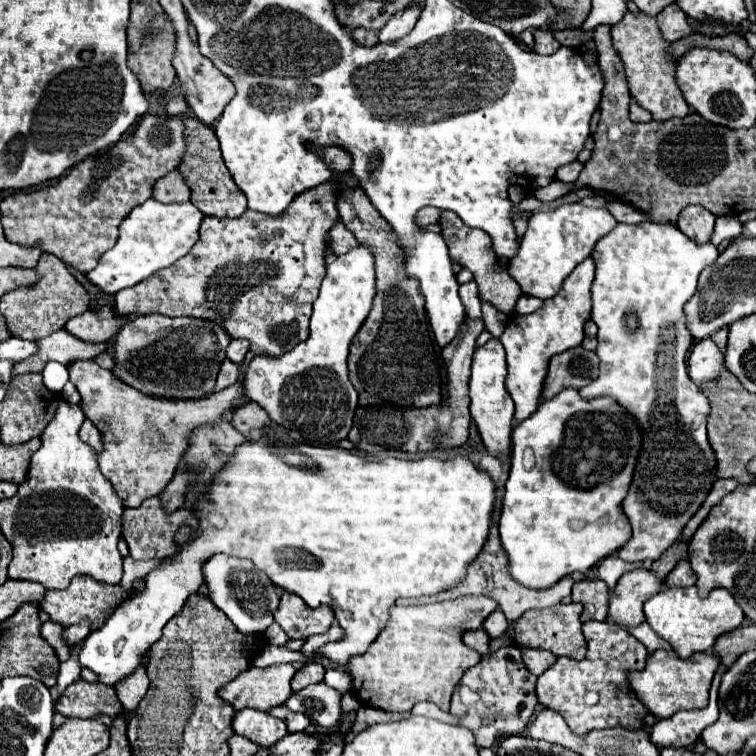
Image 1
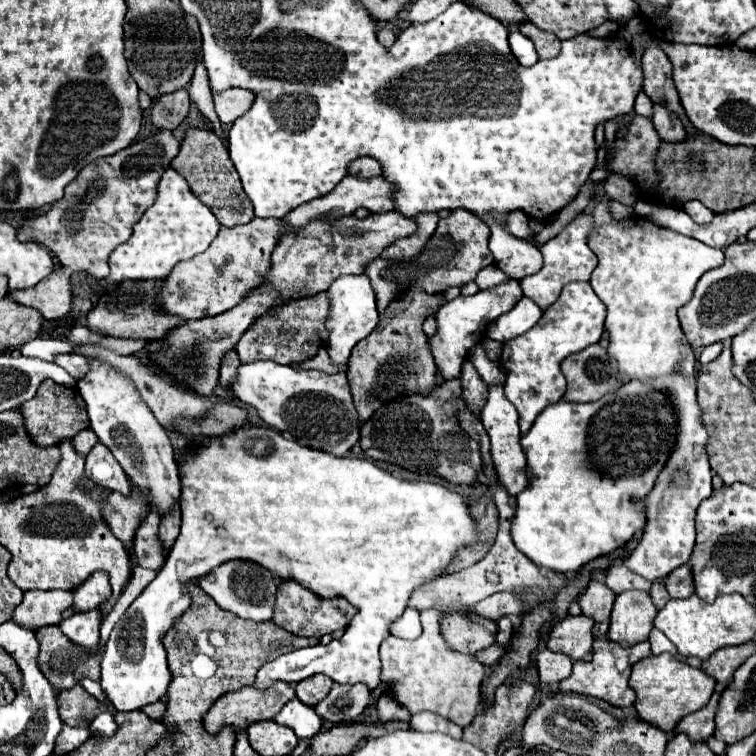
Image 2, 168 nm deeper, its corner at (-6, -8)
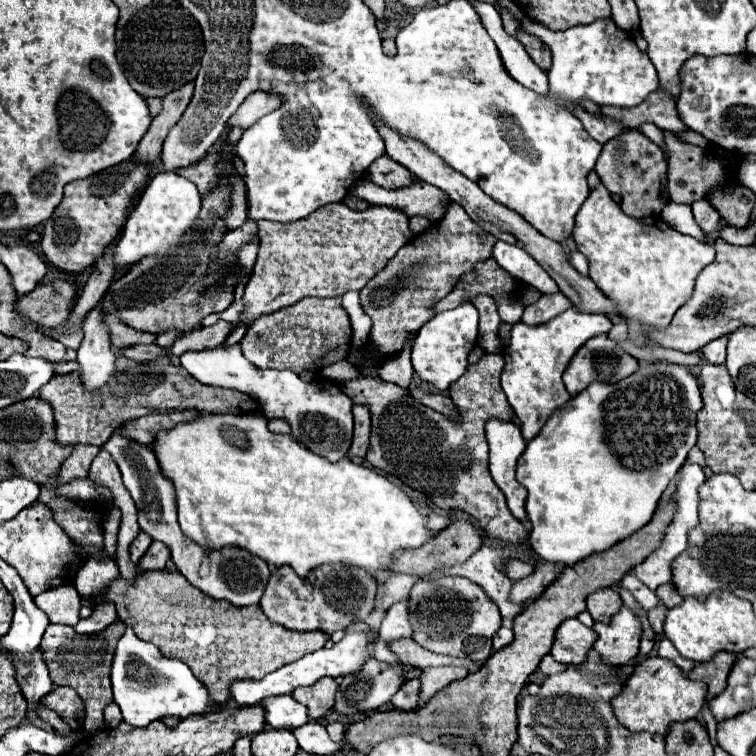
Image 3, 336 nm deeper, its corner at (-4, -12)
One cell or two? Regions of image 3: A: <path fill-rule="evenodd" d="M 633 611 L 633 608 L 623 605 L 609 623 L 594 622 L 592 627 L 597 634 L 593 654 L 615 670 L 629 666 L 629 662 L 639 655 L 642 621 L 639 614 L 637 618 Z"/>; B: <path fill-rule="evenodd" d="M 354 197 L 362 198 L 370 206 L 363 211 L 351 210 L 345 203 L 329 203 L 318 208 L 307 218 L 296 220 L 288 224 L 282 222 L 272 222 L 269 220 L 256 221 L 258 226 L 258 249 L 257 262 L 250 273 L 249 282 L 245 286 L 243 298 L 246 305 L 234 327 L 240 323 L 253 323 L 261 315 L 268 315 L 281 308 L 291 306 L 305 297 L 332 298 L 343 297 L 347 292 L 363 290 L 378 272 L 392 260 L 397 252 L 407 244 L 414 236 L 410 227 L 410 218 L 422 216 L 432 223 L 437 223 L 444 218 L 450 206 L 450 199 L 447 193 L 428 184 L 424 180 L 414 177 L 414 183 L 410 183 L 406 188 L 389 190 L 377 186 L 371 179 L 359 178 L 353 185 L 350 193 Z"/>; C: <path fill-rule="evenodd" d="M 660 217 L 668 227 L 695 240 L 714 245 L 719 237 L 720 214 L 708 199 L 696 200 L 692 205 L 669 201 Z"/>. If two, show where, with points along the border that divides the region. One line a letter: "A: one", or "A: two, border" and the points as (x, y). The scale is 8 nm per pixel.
A: one
B: two, border (370, 206), (377, 204), (390, 206), (402, 211), (409, 218)
C: two, border (692, 205), (691, 211), (695, 221), (705, 231), (717, 231)

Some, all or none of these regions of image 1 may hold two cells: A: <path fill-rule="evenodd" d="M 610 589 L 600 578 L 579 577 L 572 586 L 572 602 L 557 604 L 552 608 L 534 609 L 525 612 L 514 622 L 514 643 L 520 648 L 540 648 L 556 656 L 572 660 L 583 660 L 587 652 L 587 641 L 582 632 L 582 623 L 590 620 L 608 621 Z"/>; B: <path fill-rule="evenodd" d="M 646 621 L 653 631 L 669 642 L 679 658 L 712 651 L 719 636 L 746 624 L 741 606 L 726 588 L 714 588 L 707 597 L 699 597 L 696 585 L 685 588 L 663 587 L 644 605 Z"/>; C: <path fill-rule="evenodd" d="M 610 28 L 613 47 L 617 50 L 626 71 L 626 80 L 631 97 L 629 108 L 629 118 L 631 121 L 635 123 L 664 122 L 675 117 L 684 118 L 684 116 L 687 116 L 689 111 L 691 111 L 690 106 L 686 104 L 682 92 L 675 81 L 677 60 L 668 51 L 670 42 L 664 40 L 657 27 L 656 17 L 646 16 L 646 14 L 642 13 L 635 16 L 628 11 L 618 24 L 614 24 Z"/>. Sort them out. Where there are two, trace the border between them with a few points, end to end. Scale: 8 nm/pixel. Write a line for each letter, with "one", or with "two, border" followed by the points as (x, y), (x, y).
A: two, border (572, 602), (578, 602), (583, 607), (579, 616), (582, 622)
B: one
C: two, border (631, 98), (650, 114), (652, 120)

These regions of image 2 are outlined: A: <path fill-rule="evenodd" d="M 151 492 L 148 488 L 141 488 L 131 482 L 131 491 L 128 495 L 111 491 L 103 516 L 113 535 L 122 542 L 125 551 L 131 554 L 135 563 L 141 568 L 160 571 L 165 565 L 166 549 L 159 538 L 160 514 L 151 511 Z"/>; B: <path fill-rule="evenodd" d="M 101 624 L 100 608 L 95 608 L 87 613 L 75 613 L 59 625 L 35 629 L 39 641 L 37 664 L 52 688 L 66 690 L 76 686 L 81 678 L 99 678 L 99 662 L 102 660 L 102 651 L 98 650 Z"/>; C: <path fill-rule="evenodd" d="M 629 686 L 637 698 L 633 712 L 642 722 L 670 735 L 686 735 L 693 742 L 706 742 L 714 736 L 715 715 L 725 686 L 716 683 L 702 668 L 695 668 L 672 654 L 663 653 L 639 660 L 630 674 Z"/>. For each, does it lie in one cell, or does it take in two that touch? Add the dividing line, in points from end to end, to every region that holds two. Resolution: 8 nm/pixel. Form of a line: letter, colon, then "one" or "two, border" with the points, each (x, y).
A: two, border (150, 510), (136, 527), (131, 553)
B: two, border (58, 625), (57, 627), (72, 643), (77, 644), (87, 652), (97, 650)
C: two, border (716, 683), (706, 704), (697, 711), (685, 715), (676, 724), (671, 734)

